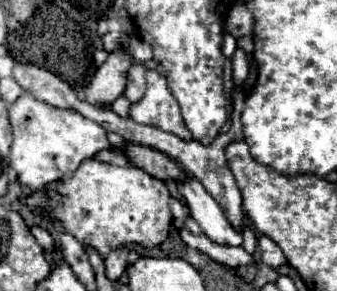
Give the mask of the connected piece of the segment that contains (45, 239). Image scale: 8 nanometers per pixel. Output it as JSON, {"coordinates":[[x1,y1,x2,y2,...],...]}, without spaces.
{"coordinates":[[35,225,35,227,31,227,31,231,33,231,37,243,39,243,43,249,47,249,47,251,53,249,53,239,51,239,51,235,49,235,45,229,41,229,41,227]]}

